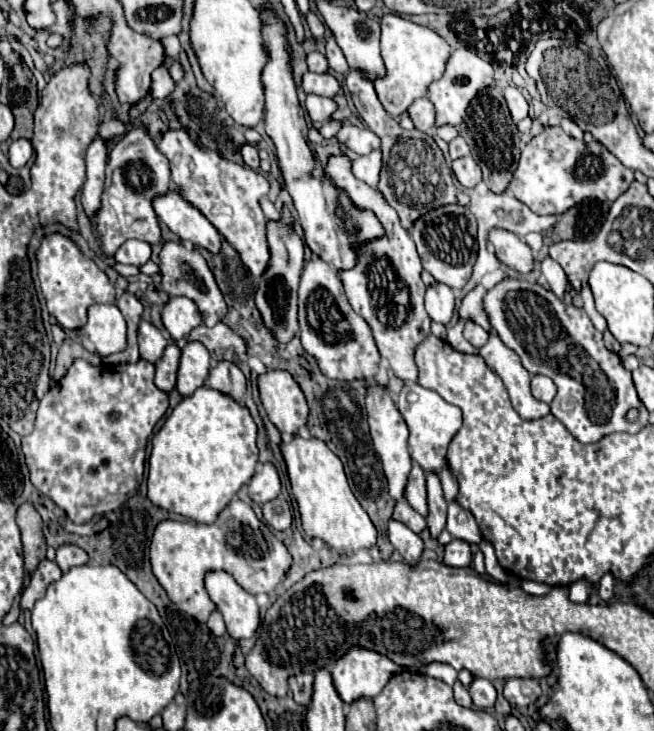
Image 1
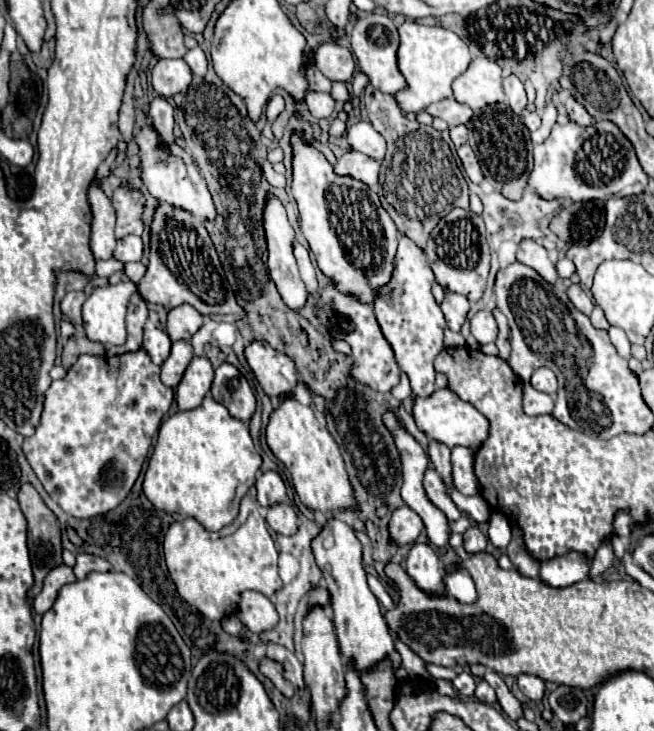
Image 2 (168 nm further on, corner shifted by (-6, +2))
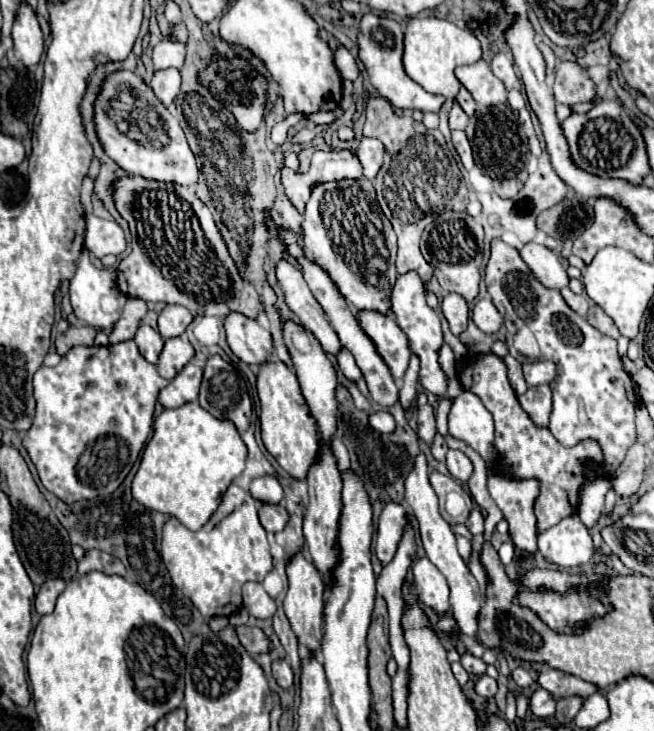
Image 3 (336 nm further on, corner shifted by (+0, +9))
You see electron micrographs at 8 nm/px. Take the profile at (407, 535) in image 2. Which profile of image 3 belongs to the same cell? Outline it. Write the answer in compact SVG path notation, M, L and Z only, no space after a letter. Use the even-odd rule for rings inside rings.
M389 502L383 508L377 524L377 546L375 546L377 558L383 564L389 564L393 560L407 522L409 522L409 510L403 504Z

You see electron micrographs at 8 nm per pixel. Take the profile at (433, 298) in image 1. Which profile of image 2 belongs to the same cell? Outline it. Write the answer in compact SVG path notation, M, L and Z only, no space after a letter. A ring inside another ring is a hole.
M447 293L441 305L441 311L447 319L447 327L451 331L461 331L461 325L465 323L467 313L469 313L469 299L457 293Z

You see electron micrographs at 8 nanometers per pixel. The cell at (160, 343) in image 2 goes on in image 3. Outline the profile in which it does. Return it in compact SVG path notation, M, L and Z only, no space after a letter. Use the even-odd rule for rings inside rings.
M145 322L139 326L139 330L135 334L135 344L139 346L139 352L145 356L145 360L149 360L151 364L157 362L157 358L159 358L159 354L163 350L161 334L155 328L151 328L149 324L145 324Z

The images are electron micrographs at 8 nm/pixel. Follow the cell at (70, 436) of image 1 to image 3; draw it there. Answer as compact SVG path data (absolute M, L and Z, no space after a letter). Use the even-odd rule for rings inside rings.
M133 340L109 346L73 346L57 366L41 366L33 376L37 400L33 426L23 436L23 448L35 464L41 484L65 504L113 494L149 438L157 396L167 384L169 382L157 374L155 364L139 354Z

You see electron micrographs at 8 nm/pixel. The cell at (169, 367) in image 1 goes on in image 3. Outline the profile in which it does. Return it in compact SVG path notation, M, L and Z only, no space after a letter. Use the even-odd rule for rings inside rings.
M185 336L169 338L169 340L165 340L165 348L163 348L161 356L159 356L157 372L165 380L173 380L177 376L177 372L181 372L183 366L191 358L193 358L193 346L189 344L189 340Z

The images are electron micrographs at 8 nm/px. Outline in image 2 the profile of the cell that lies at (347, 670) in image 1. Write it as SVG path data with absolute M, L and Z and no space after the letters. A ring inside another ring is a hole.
M339 517L327 519L327 523L319 531L319 535L311 541L311 549L315 555L317 567L321 569L323 579L327 581L327 591L331 595L333 623L337 629L337 639L339 639L343 657L361 673L375 667L385 657L389 657L393 661L393 669L399 669L401 657L393 647L393 639L391 639L387 623L381 615L379 603L367 585L363 557L361 557L363 545L357 539L353 527L345 521L341 521Z

